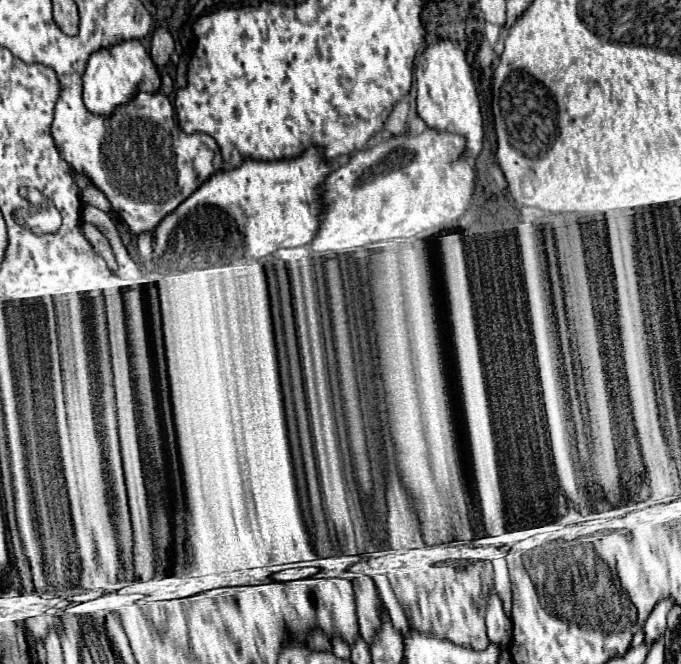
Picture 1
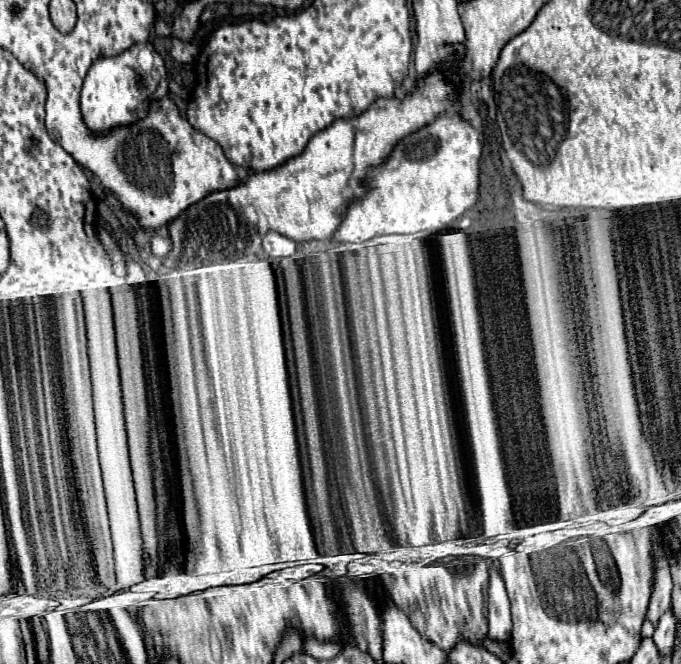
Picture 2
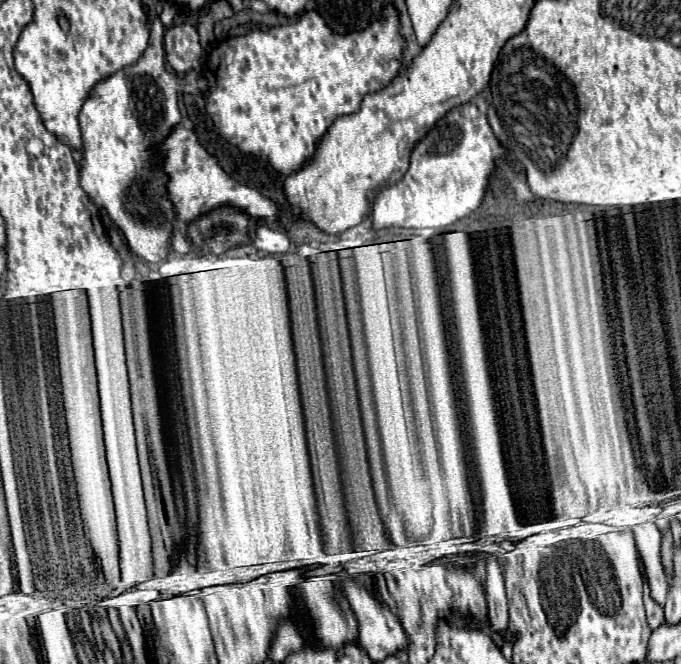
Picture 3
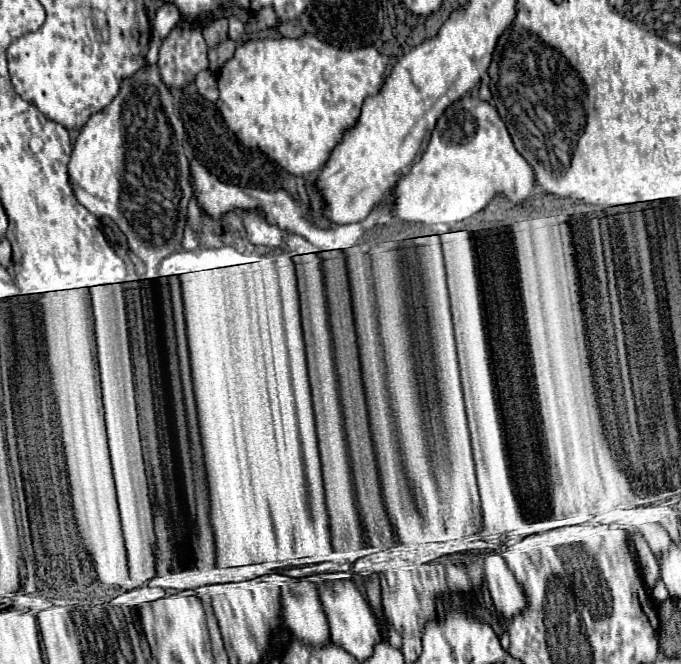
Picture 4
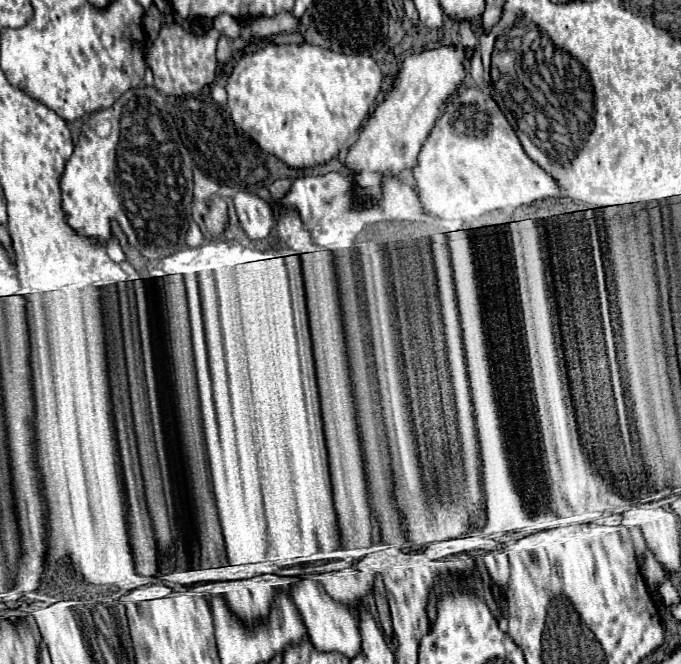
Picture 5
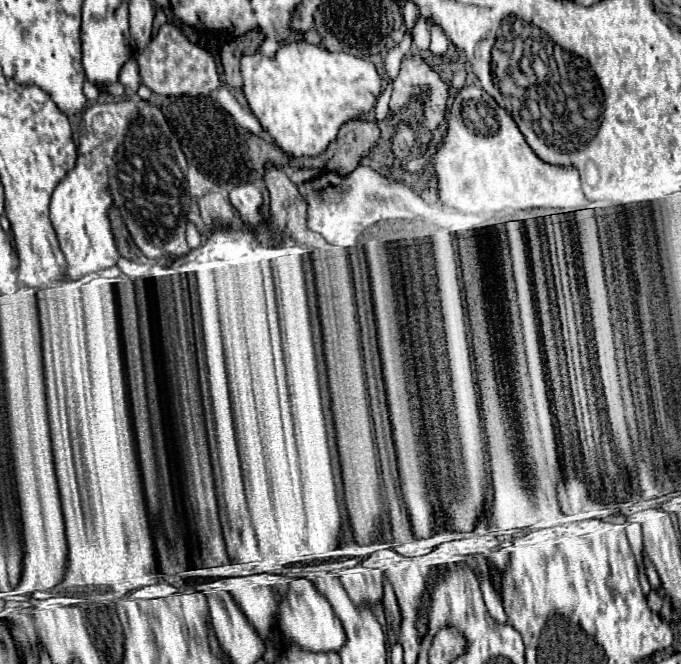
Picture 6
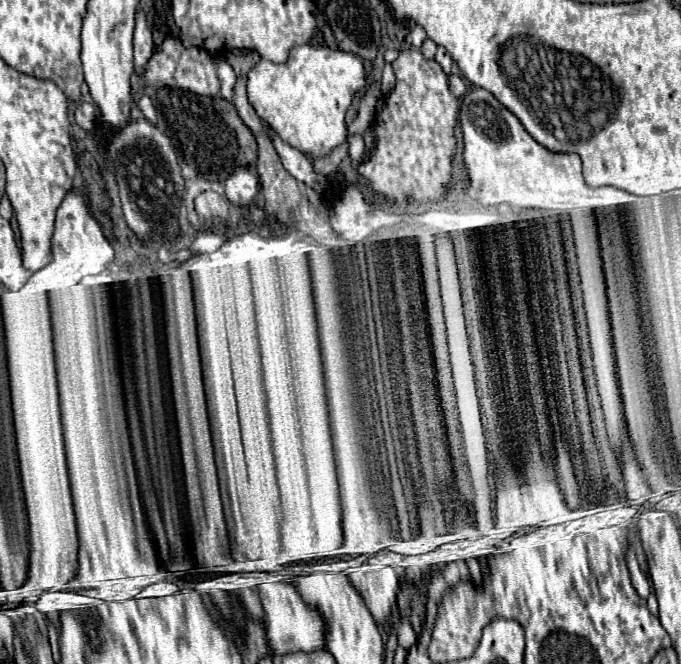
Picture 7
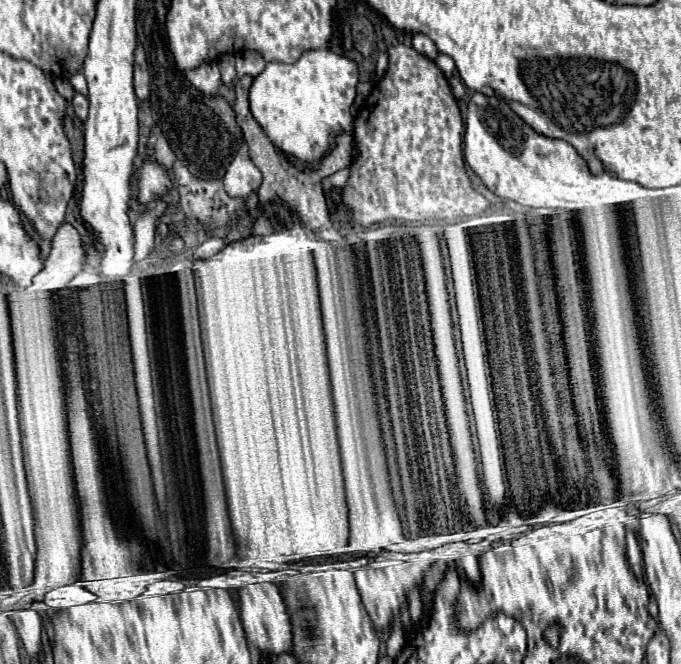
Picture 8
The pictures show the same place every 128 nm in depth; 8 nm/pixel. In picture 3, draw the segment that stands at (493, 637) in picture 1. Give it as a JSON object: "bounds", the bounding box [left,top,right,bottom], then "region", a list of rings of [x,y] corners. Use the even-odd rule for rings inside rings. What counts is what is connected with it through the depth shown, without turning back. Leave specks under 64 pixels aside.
{"bounds":[486,556,508,632],"region":[[[488,556],[486,560],[486,602],[488,602],[488,616],[492,622],[492,628],[496,632],[506,630],[508,626],[508,598],[506,598],[506,586],[504,586],[504,574],[494,556]]]}

